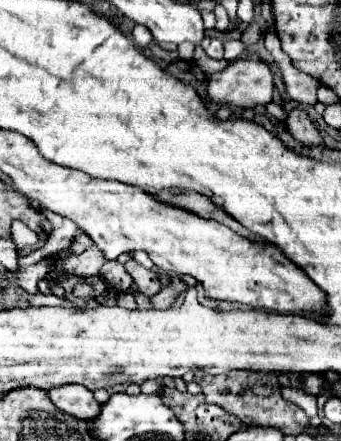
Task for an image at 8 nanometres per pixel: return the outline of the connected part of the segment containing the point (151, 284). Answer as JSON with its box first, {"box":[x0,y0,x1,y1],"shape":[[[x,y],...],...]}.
{"box":[124,260,162,298],"shape":[[[128,260],[128,262],[124,264],[124,268],[126,268],[126,272],[132,276],[132,280],[134,280],[134,284],[138,286],[138,292],[140,292],[140,294],[152,298],[152,296],[162,288],[162,284],[160,284],[156,272],[152,272],[152,270],[140,266],[136,260]]]}

